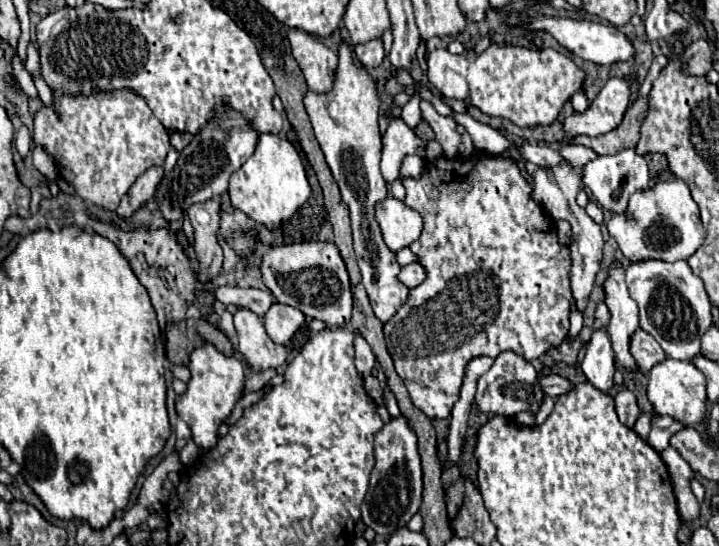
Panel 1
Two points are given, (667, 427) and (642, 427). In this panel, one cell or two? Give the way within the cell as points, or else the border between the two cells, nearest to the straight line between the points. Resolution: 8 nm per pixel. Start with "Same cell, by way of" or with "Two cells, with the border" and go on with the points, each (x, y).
Two cells, with the border (646, 440), (651, 429), (651, 422), (654, 415)

